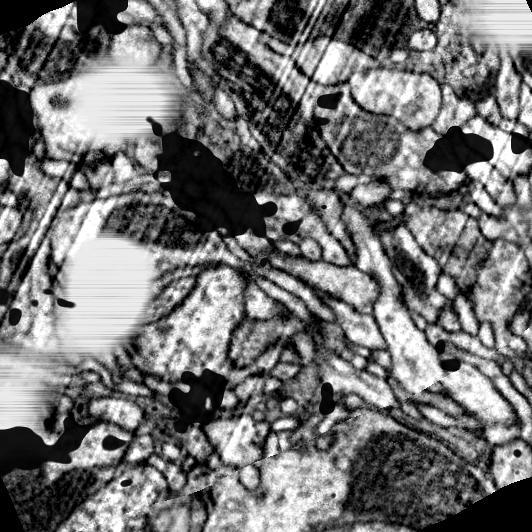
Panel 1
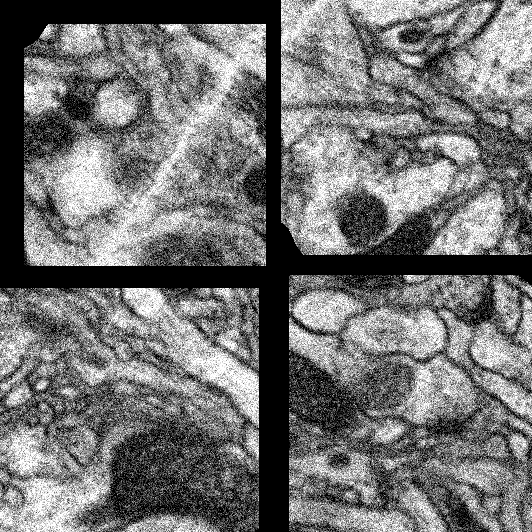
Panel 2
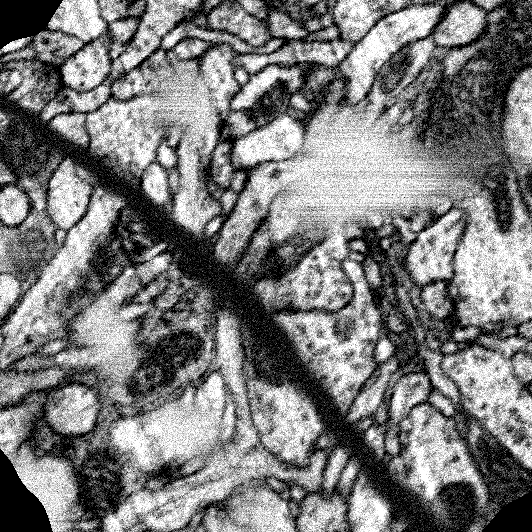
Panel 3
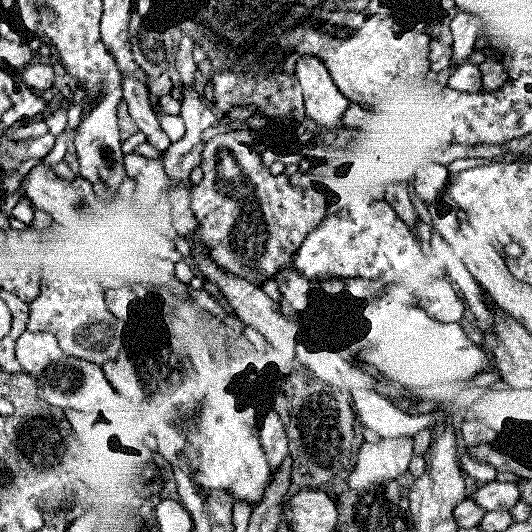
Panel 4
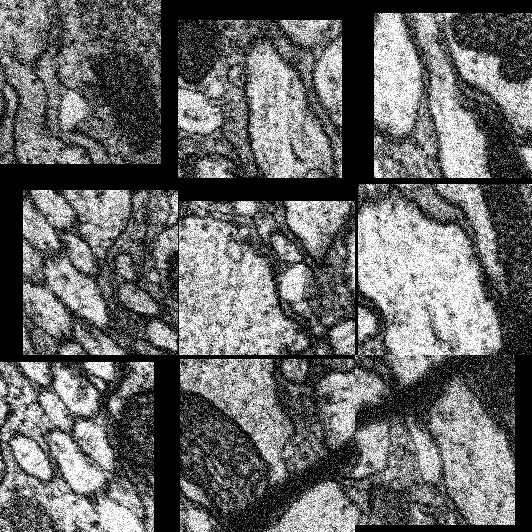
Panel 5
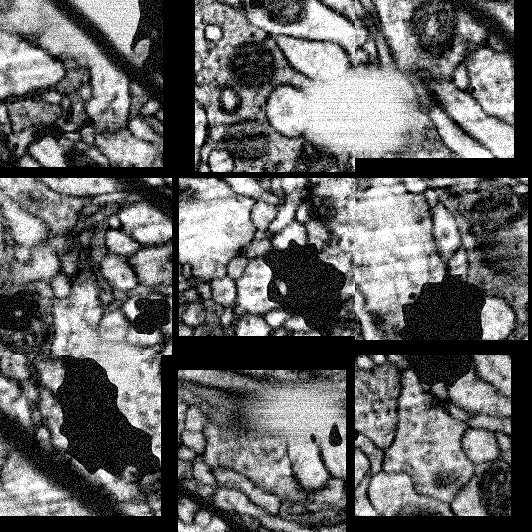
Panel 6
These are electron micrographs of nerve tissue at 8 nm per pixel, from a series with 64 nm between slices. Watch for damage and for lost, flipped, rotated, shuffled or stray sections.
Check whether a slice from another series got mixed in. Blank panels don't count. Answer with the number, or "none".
5

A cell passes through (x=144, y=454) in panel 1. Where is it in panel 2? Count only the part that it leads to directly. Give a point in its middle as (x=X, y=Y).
(x=469, y=177)

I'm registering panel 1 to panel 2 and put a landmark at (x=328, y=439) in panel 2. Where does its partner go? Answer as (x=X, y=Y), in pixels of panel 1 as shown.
(x=305, y=187)

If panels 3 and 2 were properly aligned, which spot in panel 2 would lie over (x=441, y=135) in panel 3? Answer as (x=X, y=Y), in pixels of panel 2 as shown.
(x=156, y=450)

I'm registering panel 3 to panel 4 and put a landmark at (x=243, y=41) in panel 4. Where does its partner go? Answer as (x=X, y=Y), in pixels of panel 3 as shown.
(x=450, y=146)

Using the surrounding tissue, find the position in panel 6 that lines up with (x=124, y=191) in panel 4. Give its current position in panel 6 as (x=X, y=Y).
(x=134, y=157)

